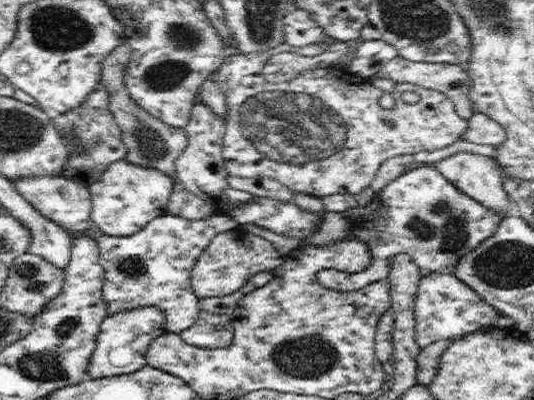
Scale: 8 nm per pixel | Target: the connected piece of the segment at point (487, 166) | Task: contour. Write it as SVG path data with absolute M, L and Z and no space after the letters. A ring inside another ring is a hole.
M457 152L437 162L435 166L461 193L496 211L502 219L511 214L508 211L509 197L504 189L504 173L495 158L483 154Z

